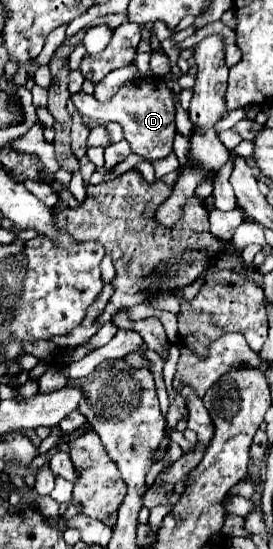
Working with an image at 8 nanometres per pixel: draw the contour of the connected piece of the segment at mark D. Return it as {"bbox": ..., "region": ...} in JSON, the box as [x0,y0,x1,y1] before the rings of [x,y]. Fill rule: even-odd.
{"bbox":[72,79,176,163],"region":[[[164,79],[128,81],[106,103],[100,103],[92,95],[86,95],[82,91],[72,95],[72,101],[74,101],[78,113],[84,117],[90,117],[96,121],[116,121],[124,129],[124,135],[132,147],[132,153],[140,155],[142,159],[152,163],[152,161],[164,159],[172,153],[172,141],[176,135],[176,125],[174,125],[176,101]]]}

